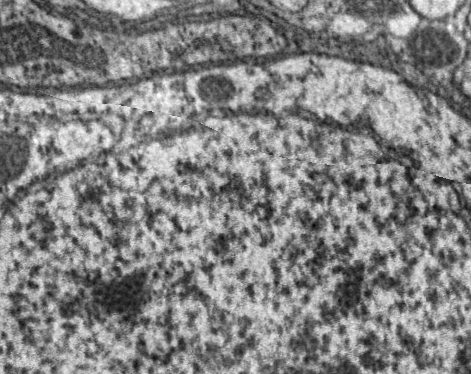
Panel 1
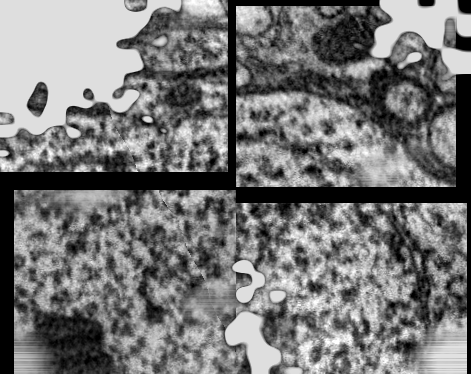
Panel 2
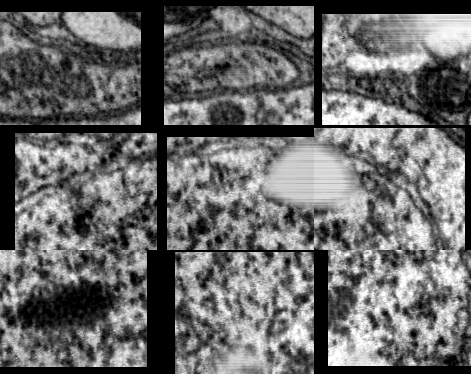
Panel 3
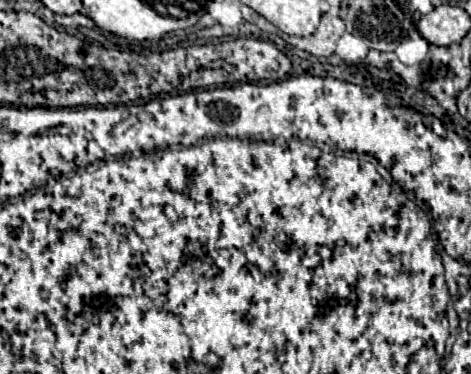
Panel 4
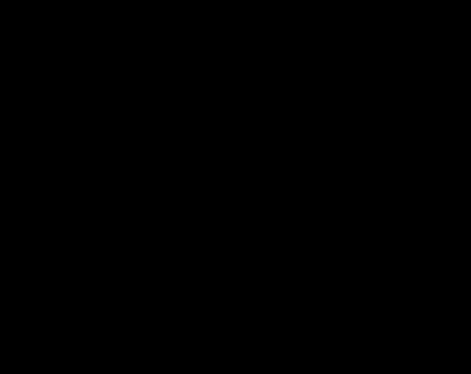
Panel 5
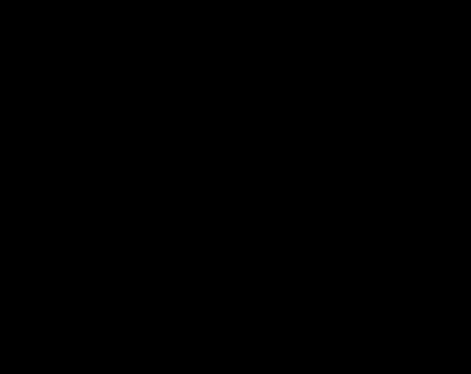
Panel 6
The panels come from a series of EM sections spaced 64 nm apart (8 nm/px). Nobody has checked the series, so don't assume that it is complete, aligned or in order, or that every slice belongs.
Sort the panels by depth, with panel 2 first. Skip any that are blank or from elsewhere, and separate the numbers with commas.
2, 3, 1, 4

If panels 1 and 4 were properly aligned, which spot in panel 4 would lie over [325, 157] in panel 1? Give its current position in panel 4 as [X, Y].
[329, 181]

